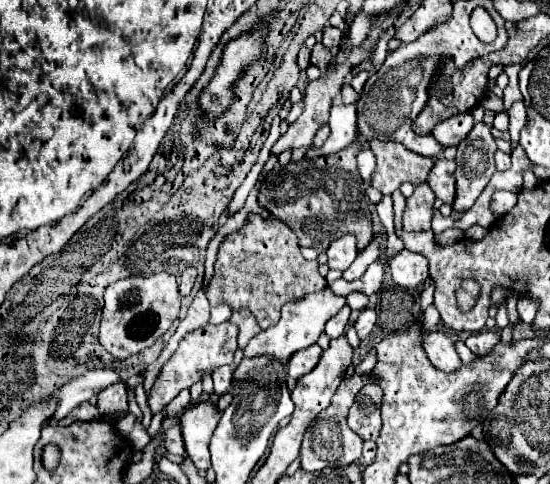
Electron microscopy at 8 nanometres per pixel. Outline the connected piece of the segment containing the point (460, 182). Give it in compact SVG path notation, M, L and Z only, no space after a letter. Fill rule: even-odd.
M477 122L467 138L457 146L457 196L453 210L467 212L475 204L495 172L495 150L497 146L491 136L491 126L485 122Z

